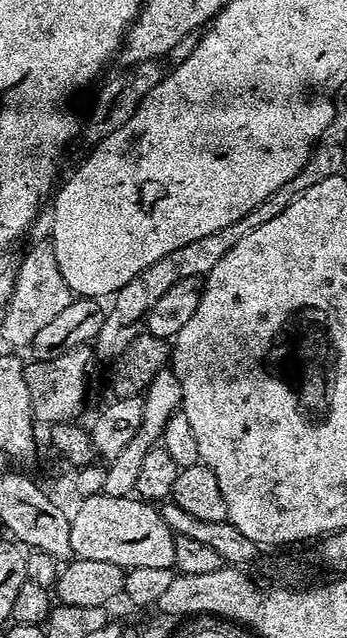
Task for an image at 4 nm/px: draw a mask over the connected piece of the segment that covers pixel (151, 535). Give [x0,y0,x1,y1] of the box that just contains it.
[70,495,175,571]

